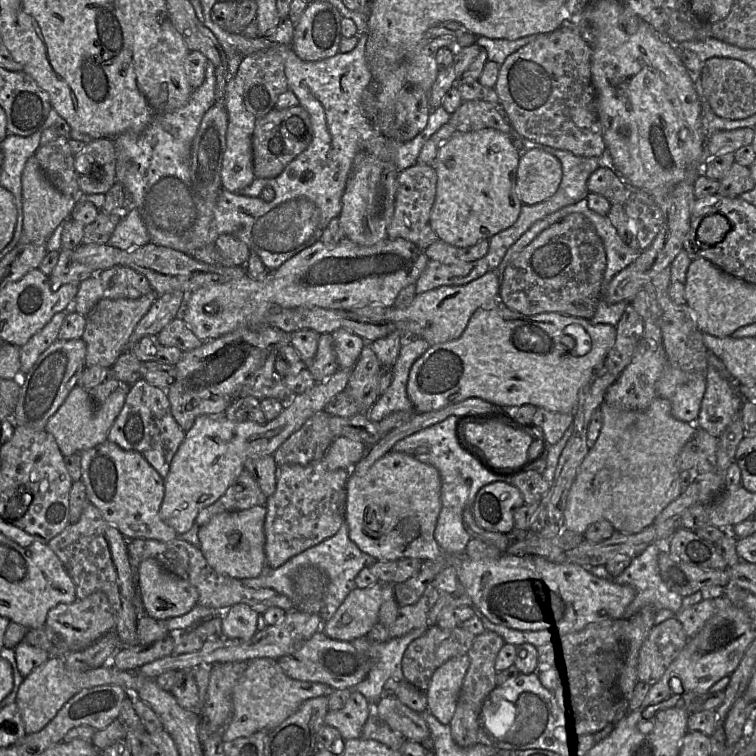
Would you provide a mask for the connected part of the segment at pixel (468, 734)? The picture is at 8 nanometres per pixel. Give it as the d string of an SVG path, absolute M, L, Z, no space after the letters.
M485 631L475 637L467 653L469 667L459 693L455 713L449 723L452 738L460 747L469 747L477 743L482 704L497 687L495 661L504 644L505 642L501 636L492 631Z

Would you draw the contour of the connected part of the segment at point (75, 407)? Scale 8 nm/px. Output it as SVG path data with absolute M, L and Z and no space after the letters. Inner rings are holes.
M75 386L56 413L48 420L45 430L56 440L64 457L93 448L108 440L109 431L121 412L126 392L119 386L102 404L95 404L83 388Z

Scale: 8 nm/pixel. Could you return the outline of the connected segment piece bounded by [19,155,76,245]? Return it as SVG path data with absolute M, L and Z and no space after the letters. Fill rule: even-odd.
M31 156L25 164L21 176L23 229L19 240L20 244L46 245L59 224L71 218L76 204L74 198L58 191L42 171L35 156Z

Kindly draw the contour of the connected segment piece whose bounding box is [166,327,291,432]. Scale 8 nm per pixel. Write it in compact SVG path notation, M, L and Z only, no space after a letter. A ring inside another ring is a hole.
M239 327L200 347L183 352L175 365L174 383L167 389L171 412L179 426L187 432L200 415L221 416L241 389L255 379L272 379L275 359L282 346L290 344L291 333L274 327L250 329Z

